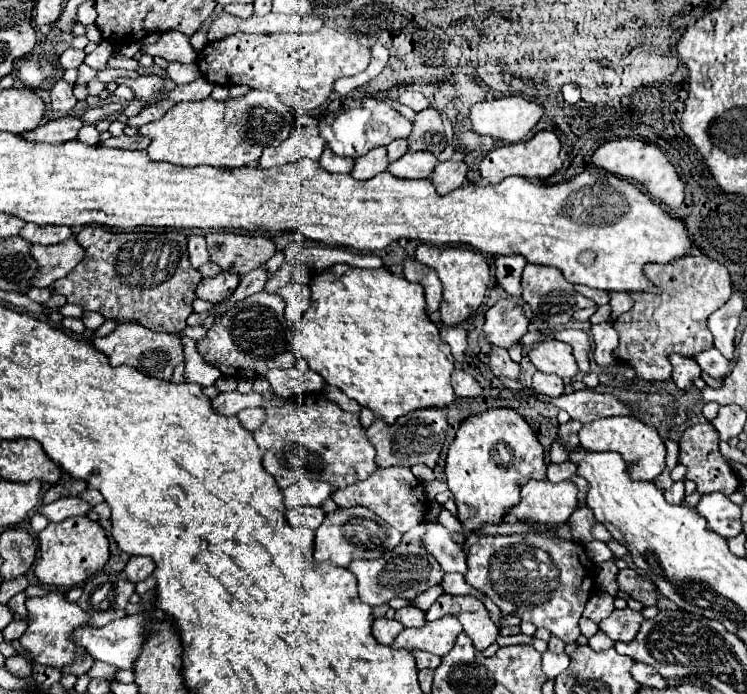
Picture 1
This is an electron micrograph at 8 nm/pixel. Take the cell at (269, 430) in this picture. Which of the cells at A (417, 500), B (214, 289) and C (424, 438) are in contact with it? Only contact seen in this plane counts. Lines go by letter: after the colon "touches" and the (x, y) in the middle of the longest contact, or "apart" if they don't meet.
A: touches (356, 481)
B: apart
C: touches (373, 447)

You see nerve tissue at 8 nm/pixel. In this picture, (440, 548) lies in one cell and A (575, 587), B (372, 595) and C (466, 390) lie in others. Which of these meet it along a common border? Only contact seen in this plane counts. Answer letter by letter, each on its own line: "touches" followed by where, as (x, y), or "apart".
A: touches (466, 562)
B: touches (428, 551)
C: apart

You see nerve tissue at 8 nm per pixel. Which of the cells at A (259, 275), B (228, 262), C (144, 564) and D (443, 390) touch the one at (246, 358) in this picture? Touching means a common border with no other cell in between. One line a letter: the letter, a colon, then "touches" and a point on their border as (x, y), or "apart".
A: touches (247, 296)
B: apart
C: apart
D: touches (289, 342)

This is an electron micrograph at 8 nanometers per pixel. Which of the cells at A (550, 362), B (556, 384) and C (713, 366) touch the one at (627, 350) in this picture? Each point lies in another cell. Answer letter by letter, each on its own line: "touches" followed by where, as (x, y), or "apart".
A: apart
B: apart
C: touches (703, 351)

